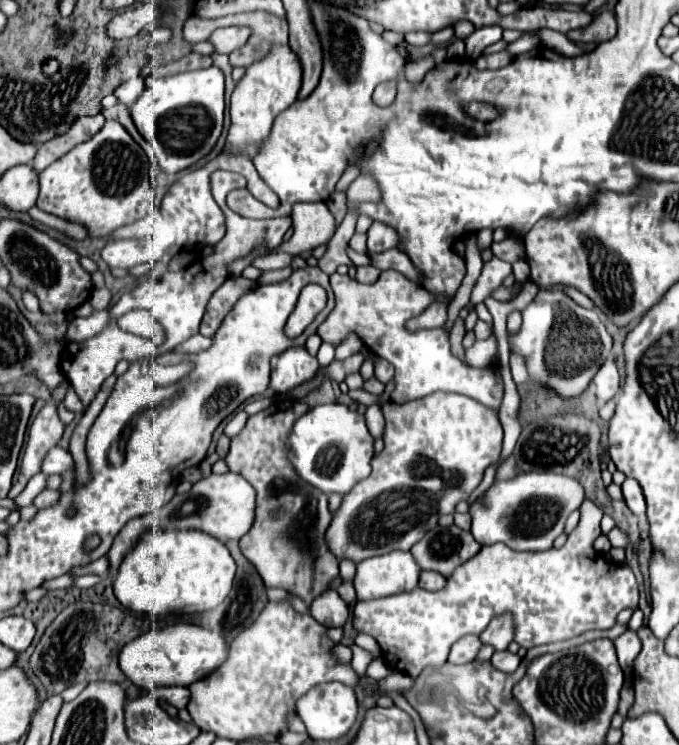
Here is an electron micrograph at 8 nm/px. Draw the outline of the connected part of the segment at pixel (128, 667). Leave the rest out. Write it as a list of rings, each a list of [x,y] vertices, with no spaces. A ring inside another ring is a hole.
[[[174,624],[162,630],[150,630],[128,642],[120,652],[120,666],[136,686],[154,690],[158,686],[190,686],[220,668],[226,658],[228,642],[222,634],[196,624]]]

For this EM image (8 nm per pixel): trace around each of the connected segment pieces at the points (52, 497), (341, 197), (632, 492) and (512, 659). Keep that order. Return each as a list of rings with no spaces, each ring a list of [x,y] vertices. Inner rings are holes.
[[[46,488],[46,490],[42,490],[42,492],[36,496],[34,506],[36,506],[36,508],[50,508],[50,506],[54,506],[54,502],[58,502],[58,500],[60,500],[60,492]]]
[[[334,190],[334,192],[328,196],[326,206],[328,206],[328,210],[330,210],[334,216],[336,226],[338,227],[346,215],[346,194]]]
[[[626,478],[622,484],[622,492],[624,492],[624,502],[628,504],[628,508],[640,518],[640,524],[646,526],[646,498],[640,484],[634,478]]]
[[[504,650],[502,654],[494,654],[490,662],[492,662],[492,666],[494,666],[496,670],[500,670],[500,672],[504,672],[504,674],[512,674],[512,672],[518,668],[518,664],[520,664],[520,656]]]

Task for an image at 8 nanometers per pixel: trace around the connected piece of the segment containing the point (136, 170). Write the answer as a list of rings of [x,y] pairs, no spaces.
[[[110,120],[94,138],[74,146],[68,154],[64,154],[60,160],[50,164],[40,174],[40,196],[36,206],[46,210],[48,214],[88,226],[90,236],[108,236],[116,228],[142,220],[152,202],[154,202],[154,192],[148,182],[146,152],[132,140],[132,136],[124,130],[122,124],[118,124],[116,120]]]

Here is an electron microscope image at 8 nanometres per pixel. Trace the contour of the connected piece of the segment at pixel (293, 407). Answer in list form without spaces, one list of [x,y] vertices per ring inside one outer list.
[[[274,398],[266,410],[250,416],[244,430],[232,438],[226,464],[232,472],[244,476],[256,490],[256,520],[250,532],[240,540],[242,554],[256,566],[266,588],[282,588],[310,606],[310,602],[326,592],[330,582],[338,576],[338,558],[326,542],[326,530],[332,522],[328,496],[306,486],[306,482],[294,474],[284,450],[284,440],[292,424],[304,412],[308,412],[308,406],[300,400]]]

